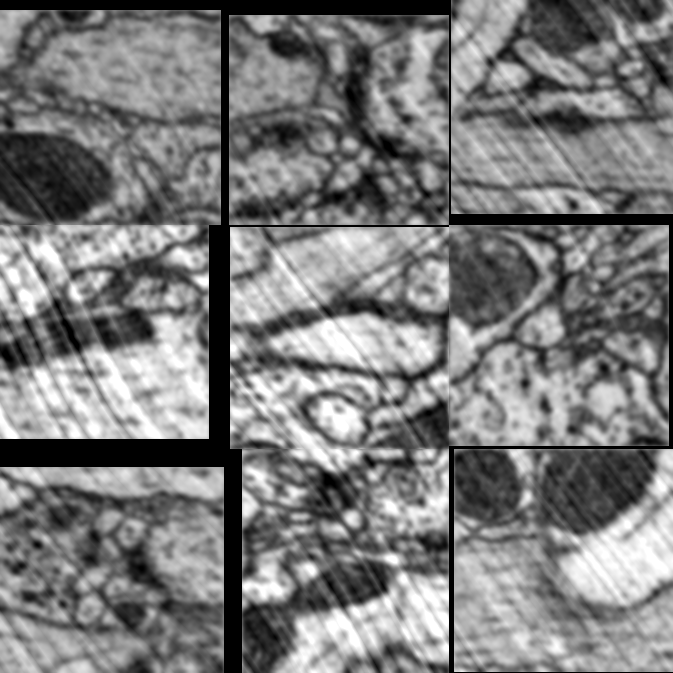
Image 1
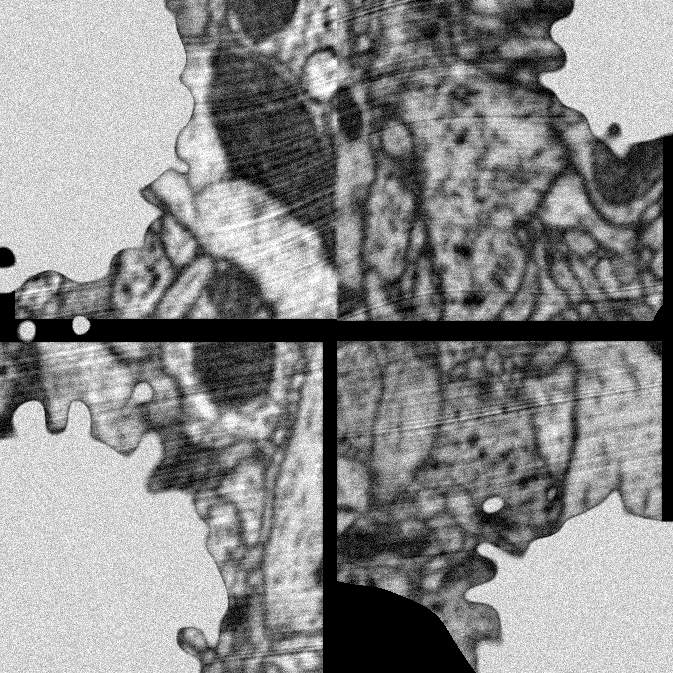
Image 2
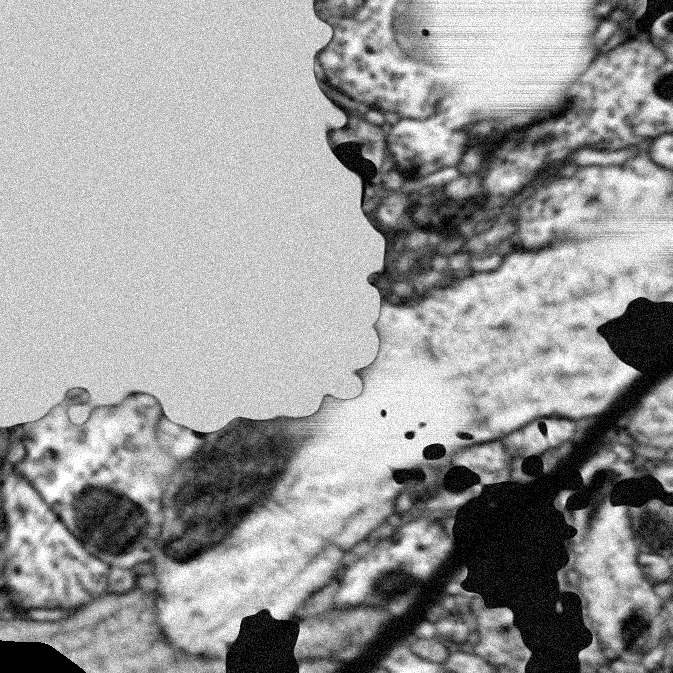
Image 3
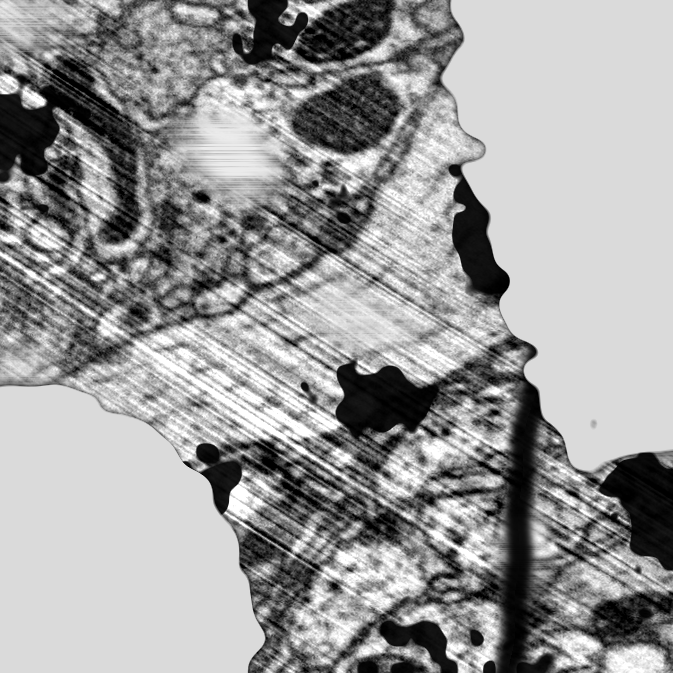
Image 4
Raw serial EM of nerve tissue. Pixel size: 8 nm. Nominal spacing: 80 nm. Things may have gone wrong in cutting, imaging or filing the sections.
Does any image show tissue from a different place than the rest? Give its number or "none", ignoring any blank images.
none

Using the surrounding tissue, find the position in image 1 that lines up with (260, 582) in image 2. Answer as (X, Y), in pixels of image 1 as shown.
(255, 114)

